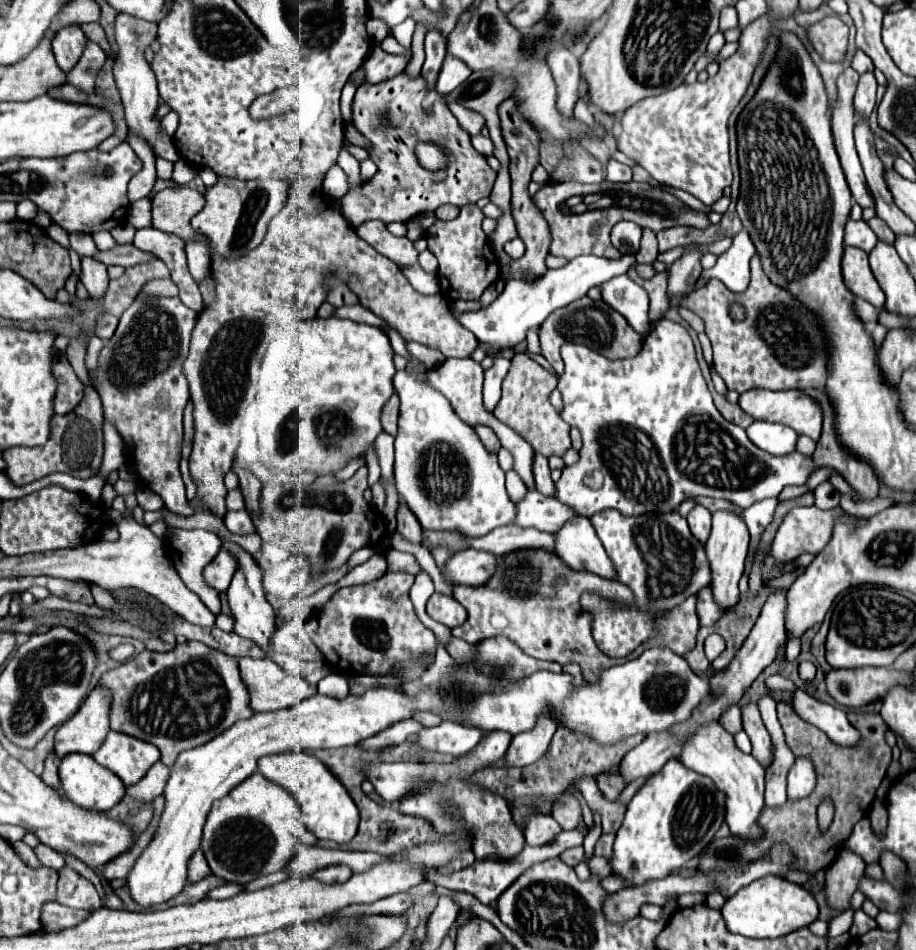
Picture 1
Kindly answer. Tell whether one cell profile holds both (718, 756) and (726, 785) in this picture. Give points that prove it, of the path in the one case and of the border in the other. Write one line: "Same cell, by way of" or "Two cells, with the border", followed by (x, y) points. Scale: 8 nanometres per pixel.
Same cell, by way of (726, 771)

